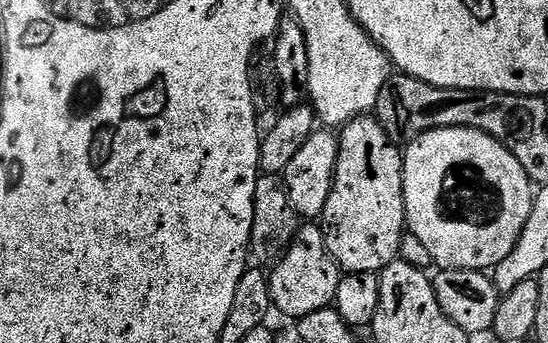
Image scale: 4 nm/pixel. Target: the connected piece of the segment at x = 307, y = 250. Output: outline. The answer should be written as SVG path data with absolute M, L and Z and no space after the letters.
M316 222L301 223L292 244L276 261L268 276L273 309L288 316L284 318L299 318L329 307L336 299L341 275L339 266L326 250L323 227Z

